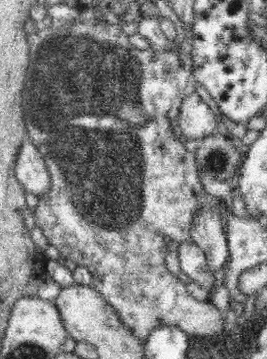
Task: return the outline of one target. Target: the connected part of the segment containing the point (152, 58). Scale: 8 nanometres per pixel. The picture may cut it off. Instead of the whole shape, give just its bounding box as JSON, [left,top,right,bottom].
[23,18,224,341]

